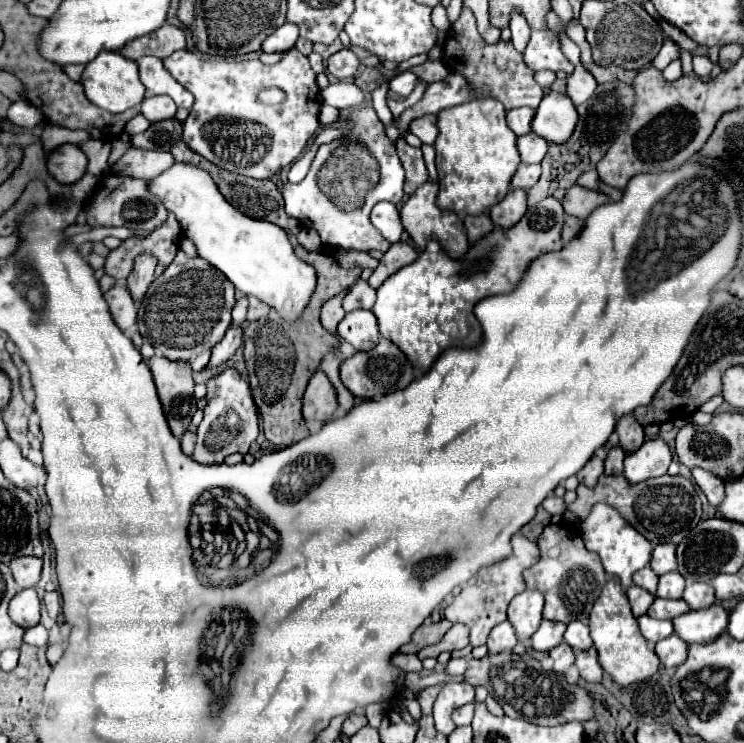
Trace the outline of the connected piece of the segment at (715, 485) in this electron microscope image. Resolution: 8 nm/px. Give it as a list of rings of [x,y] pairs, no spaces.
[[[691,468],[691,476],[695,480],[695,484],[703,490],[703,494],[709,498],[711,506],[717,506],[723,500],[723,480],[719,480],[717,476],[709,474],[703,468]]]

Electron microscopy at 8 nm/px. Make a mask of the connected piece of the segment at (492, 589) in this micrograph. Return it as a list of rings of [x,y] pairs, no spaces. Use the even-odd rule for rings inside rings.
[[[515,534],[513,540],[513,554],[493,566],[481,568],[477,574],[477,580],[473,584],[469,584],[467,588],[463,588],[455,600],[445,608],[445,618],[449,622],[461,622],[467,624],[471,630],[471,646],[481,646],[485,644],[489,632],[493,626],[501,624],[503,620],[507,620],[507,606],[509,602],[525,590],[525,582],[523,582],[523,570],[537,564],[539,560],[539,548],[535,542],[527,540],[521,534]]]

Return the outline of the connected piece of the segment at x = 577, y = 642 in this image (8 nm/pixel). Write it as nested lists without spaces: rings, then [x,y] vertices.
[[[571,622],[565,632],[565,642],[573,650],[587,650],[589,646],[593,646],[589,636],[589,626],[585,622]]]

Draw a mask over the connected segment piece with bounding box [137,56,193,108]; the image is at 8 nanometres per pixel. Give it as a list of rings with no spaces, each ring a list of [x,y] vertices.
[[[143,56],[139,62],[139,76],[149,94],[167,94],[175,100],[179,108],[193,106],[193,94],[185,90],[163,66],[163,62],[155,56]]]

